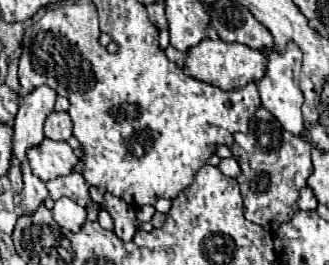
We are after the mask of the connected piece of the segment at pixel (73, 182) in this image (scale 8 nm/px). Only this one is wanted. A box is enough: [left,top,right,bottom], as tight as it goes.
[47,172,91,206]

